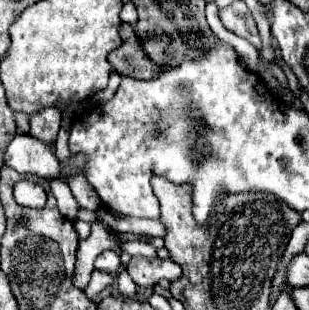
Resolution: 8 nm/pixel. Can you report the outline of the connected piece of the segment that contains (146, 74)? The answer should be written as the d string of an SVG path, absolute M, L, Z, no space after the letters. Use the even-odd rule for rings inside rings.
M122 24L120 34L124 44L118 50L108 54L108 62L118 74L132 76L138 80L152 80L154 76L160 76L164 72L164 68L158 68L148 58L148 54L144 52L142 40L138 38L138 34L130 24Z

